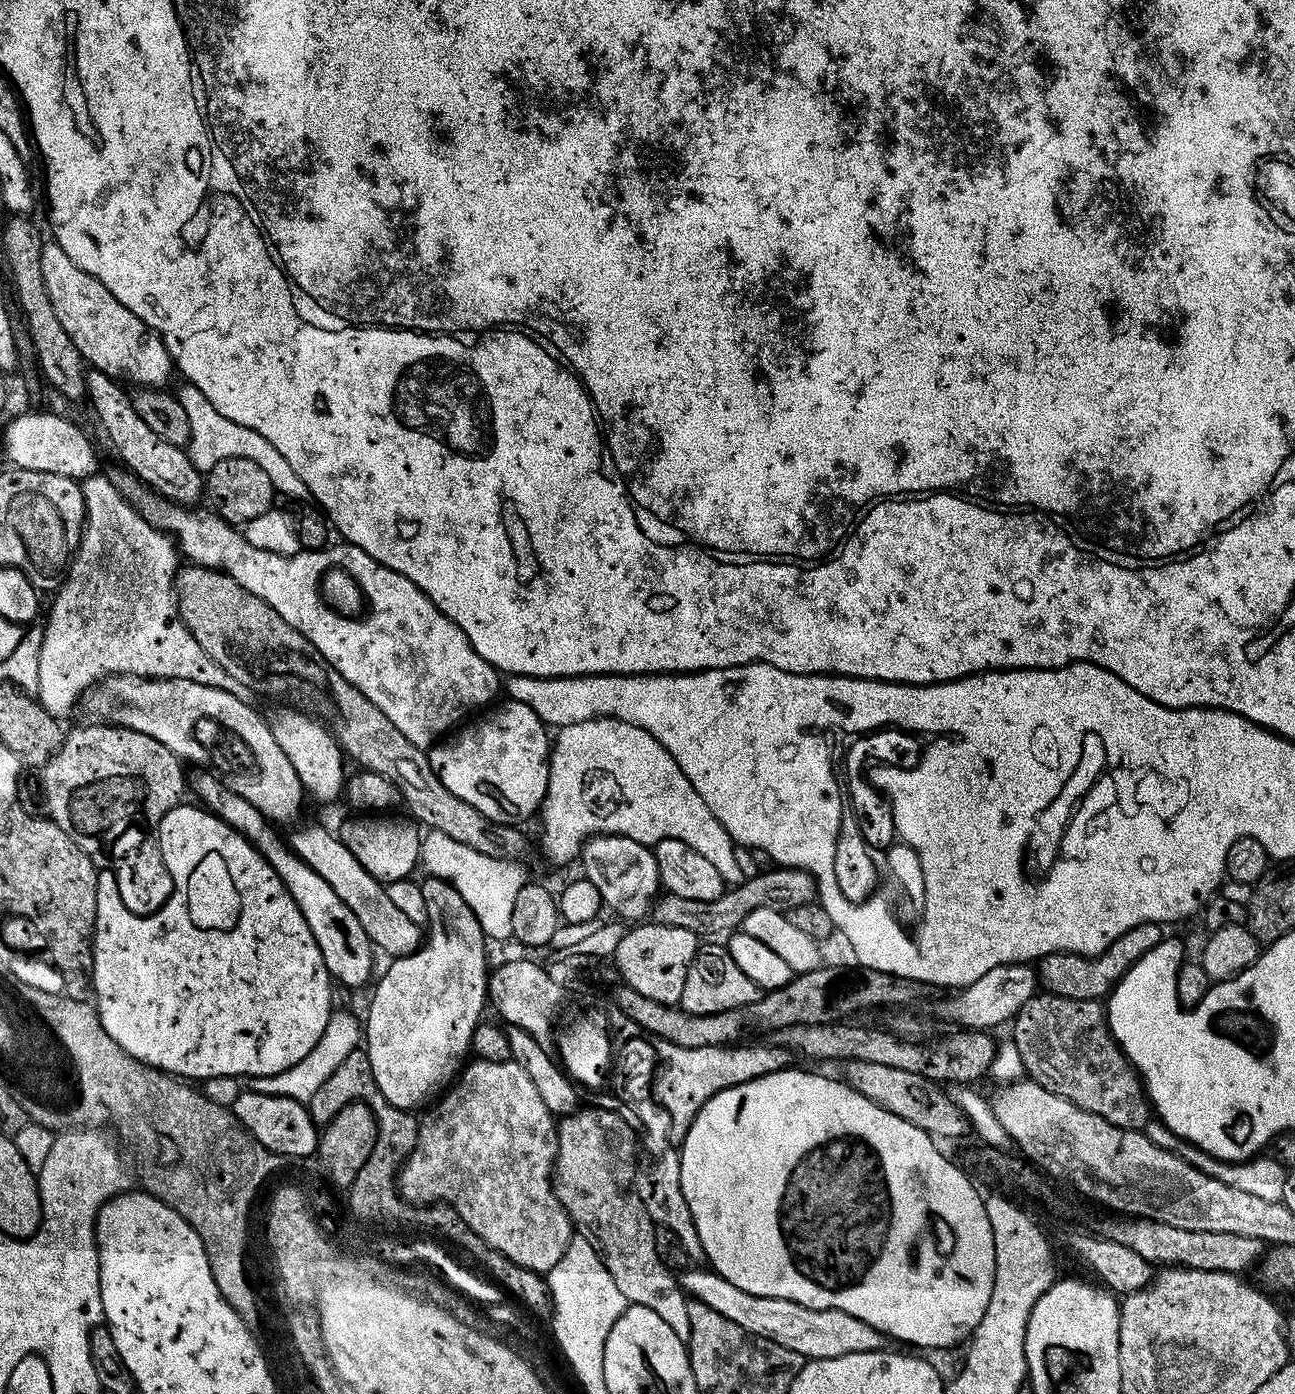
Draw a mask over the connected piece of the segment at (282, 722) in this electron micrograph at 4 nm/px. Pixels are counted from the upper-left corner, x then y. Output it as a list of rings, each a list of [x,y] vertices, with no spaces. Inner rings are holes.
[[[304,710],[298,712],[280,712],[271,717],[270,725],[274,738],[294,764],[301,785],[309,797],[316,800],[332,800],[346,788],[344,760],[346,753],[331,731],[317,717]]]

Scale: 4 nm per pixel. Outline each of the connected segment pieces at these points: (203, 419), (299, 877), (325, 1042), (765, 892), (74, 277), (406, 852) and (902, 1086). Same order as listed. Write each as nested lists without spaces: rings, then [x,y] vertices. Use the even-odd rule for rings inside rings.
[[[187,382],[181,385],[180,389],[175,389],[174,395],[186,410],[187,421],[190,422],[190,438],[186,451],[192,460],[192,465],[201,474],[206,474],[211,468],[218,466],[218,462],[226,462],[226,458],[250,458],[250,462],[258,462],[258,466],[266,470],[270,482],[281,497],[299,502],[300,499],[308,496],[306,482],[302,482],[302,478],[294,474],[290,462],[286,462],[286,458],[282,458],[282,453],[271,442],[266,442],[266,438],[262,438],[258,430],[250,430],[250,426],[238,426],[238,422],[230,422],[226,414],[218,414],[218,410],[210,406],[206,394],[202,394],[198,386]]]
[[[204,772],[196,781],[191,781],[190,788],[196,791],[196,796],[201,805],[207,811],[213,812],[219,820],[225,820],[228,825],[235,828],[240,835],[245,836],[257,852],[266,858],[268,865],[274,869],[278,874],[278,878],[286,886],[286,890],[290,894],[290,898],[294,898],[294,902],[298,906],[298,910],[302,910],[302,918],[306,918],[306,926],[310,926],[310,934],[314,934],[314,942],[318,942],[318,950],[322,950],[322,958],[324,965],[328,971],[329,977],[333,981],[345,984],[348,988],[356,988],[359,984],[364,984],[368,979],[371,981],[372,976],[372,952],[374,953],[374,945],[369,940],[366,930],[362,930],[362,922],[358,922],[358,918],[354,918],[354,910],[350,910],[350,906],[346,906],[346,902],[342,902],[342,898],[338,898],[338,894],[334,894],[334,890],[330,886],[330,882],[326,882],[326,878],[322,878],[322,874],[318,874],[312,869],[299,854],[292,849],[284,840],[279,836],[277,829],[273,827],[268,820],[266,820],[255,809],[250,802],[245,798],[239,797],[234,790],[228,788],[223,779],[215,780],[210,773]]]
[[[333,1011],[331,1018],[326,1022],[326,1030],[322,1030],[322,1038],[318,1038],[314,1050],[310,1050],[310,1054],[306,1054],[306,1058],[302,1058],[302,1062],[273,1076],[255,1077],[250,1084],[251,1091],[307,1102],[310,1098],[314,1098],[315,1092],[322,1090],[322,1082],[326,1082],[326,1078],[330,1078],[330,1074],[334,1074],[334,1070],[338,1070],[338,1065],[346,1059],[346,1054],[361,1047],[361,1044],[361,1021],[359,1024],[348,1012]]]
[[[772,866],[769,872],[768,869],[762,870],[754,878],[729,887],[717,900],[710,902],[698,902],[698,898],[678,898],[671,894],[661,895],[653,903],[650,920],[662,926],[678,926],[678,930],[690,930],[690,934],[698,938],[720,938],[716,936],[723,937],[737,931],[743,925],[746,914],[754,910],[769,908],[788,913],[791,908],[813,903],[817,896],[816,880],[806,870]]]
[[[54,242],[42,246],[42,282],[46,282],[46,294],[50,294],[50,306],[54,306],[58,322],[62,322],[62,330],[70,334],[70,342],[78,346],[82,358],[95,371],[105,372],[117,382],[129,380],[141,389],[163,389],[174,376],[172,355],[160,337],[126,310],[98,278],[74,266],[70,254]]]
[[[356,814],[356,817],[353,820],[348,820],[345,822],[344,825],[338,829],[338,835],[342,843],[344,843],[347,848],[350,850],[350,854],[354,854],[354,858],[358,858],[358,862],[362,862],[362,866],[368,873],[373,876],[376,880],[383,882],[385,885],[389,884],[390,882],[394,882],[395,880],[406,880],[409,879],[413,875],[412,871],[415,870],[416,864],[417,868],[418,865],[421,863],[420,859],[420,845],[422,843],[422,832],[419,827],[411,819],[403,818],[404,820],[399,820],[398,817],[392,816],[396,814]]]
[[[850,1060],[843,1065],[842,1079],[855,1092],[870,1098],[882,1110],[910,1122],[910,1126],[918,1126],[918,1130],[927,1132],[933,1138],[945,1136],[948,1140],[956,1140],[959,1136],[969,1135],[970,1125],[951,1095],[943,1092],[941,1085],[935,1080],[928,1080],[922,1074],[910,1074],[910,1070],[898,1070],[894,1066],[882,1066],[878,1062],[862,1062]]]

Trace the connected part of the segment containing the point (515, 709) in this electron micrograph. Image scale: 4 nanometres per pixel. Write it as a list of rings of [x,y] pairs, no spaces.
[[[514,699],[507,703],[500,712],[468,722],[473,724],[465,723],[453,740],[445,739],[427,753],[430,766],[434,766],[450,794],[470,802],[488,820],[516,826],[527,816],[535,817],[543,805],[548,789],[550,732],[530,706],[522,706]]]

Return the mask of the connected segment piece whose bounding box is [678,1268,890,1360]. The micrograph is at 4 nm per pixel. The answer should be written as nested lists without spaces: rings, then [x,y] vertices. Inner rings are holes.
[[[692,1268],[689,1272],[679,1273],[678,1279],[680,1287],[691,1299],[700,1300],[710,1306],[710,1310],[718,1310],[718,1314],[722,1314],[722,1318],[730,1318],[730,1322],[738,1322],[742,1330],[750,1330],[750,1334],[758,1334],[758,1338],[770,1338],[770,1342],[778,1342],[778,1346],[786,1346],[786,1350],[794,1350],[808,1360],[842,1358],[842,1354],[882,1352],[890,1344],[889,1337],[870,1326],[870,1322],[854,1318],[854,1314],[833,1308],[818,1310],[790,1302],[786,1298],[746,1294],[746,1290],[738,1290],[734,1282],[726,1282],[726,1278],[722,1278],[716,1270],[703,1272],[700,1268]]]

